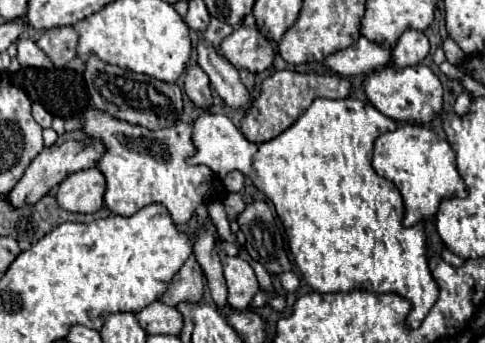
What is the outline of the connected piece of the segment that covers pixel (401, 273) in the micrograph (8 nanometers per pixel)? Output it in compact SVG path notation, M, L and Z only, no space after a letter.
M346 97L346 99L314 99L314 103L308 107L308 111L292 125L288 127L284 133L280 133L278 137L266 141L266 143L252 143L248 141L238 127L234 127L234 123L226 117L226 115L216 115L216 113L204 113L196 119L194 123L194 145L196 145L196 155L192 155L188 159L190 165L206 165L210 167L218 179L224 179L226 173L238 169L240 173L248 175L252 179L252 183L274 203L274 209L284 225L284 231L288 235L288 241L290 241L290 251L294 255L294 261L296 265L300 267L300 273L304 275L306 283L318 291L318 293L338 293L338 291L352 291L352 289L368 289L368 291L374 291L374 293L396 293L404 299L408 299L412 303L412 313L408 315L406 323L408 327L418 327L424 317L428 315L428 311L432 309L432 305L436 303L438 299L438 285L436 281L432 279L430 275L430 269L428 269L428 255L426 255L426 235L424 235L424 227L422 225L414 225L414 227L404 227L402 225L402 217L404 217L404 203L402 203L402 197L400 197L400 191L396 189L394 183L378 177L372 169L372 147L374 147L374 141L378 139L378 135L386 133L386 131L394 131L398 127L398 123L386 115L382 115L378 109L374 109L370 103L364 103L364 101L358 101L358 99L352 99L352 97Z

